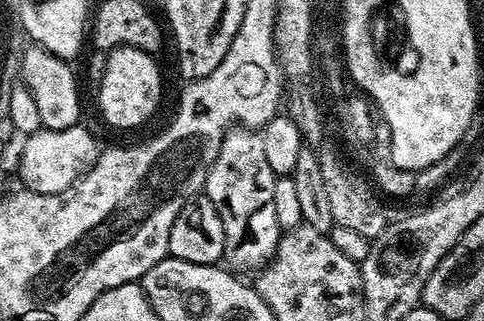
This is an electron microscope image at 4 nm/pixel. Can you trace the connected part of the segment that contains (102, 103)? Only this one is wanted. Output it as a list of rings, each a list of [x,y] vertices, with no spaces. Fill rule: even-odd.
[[[118,47],[105,56],[102,84],[98,87],[98,107],[114,127],[138,127],[154,115],[162,99],[162,71],[153,54],[135,47]]]

